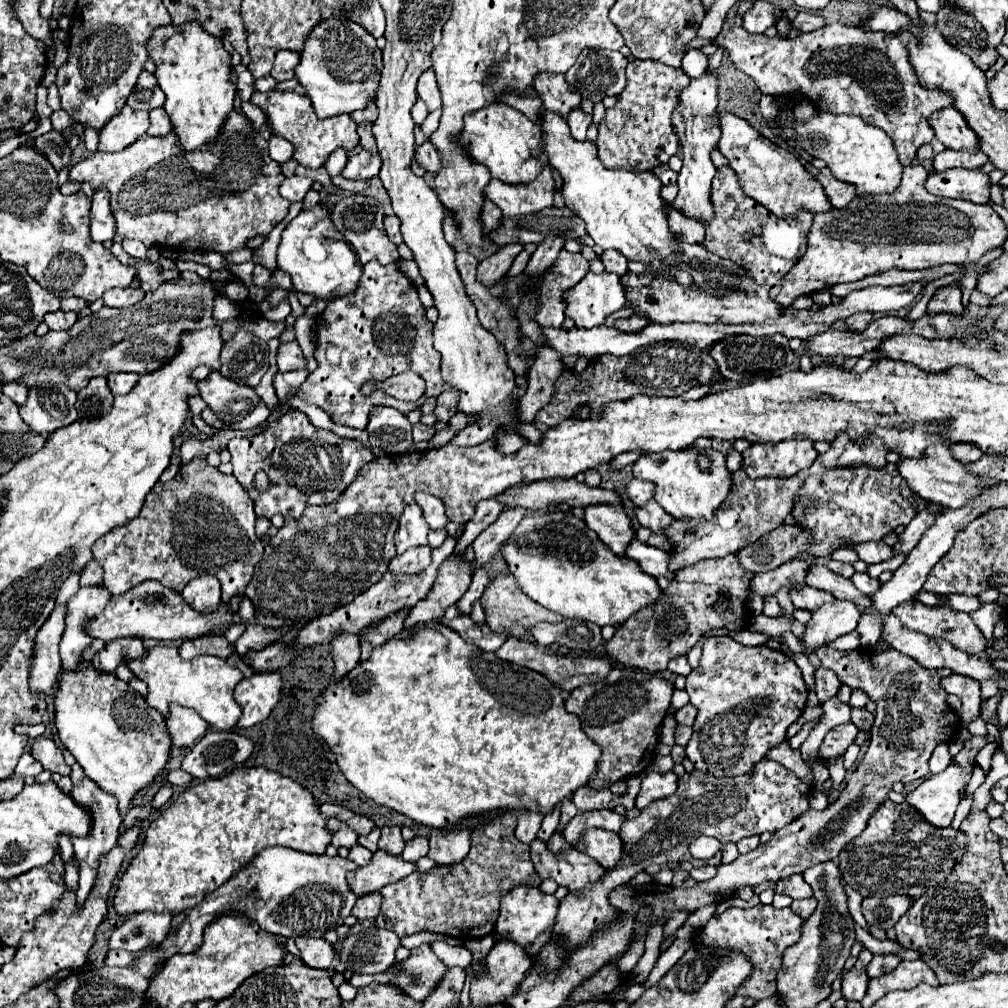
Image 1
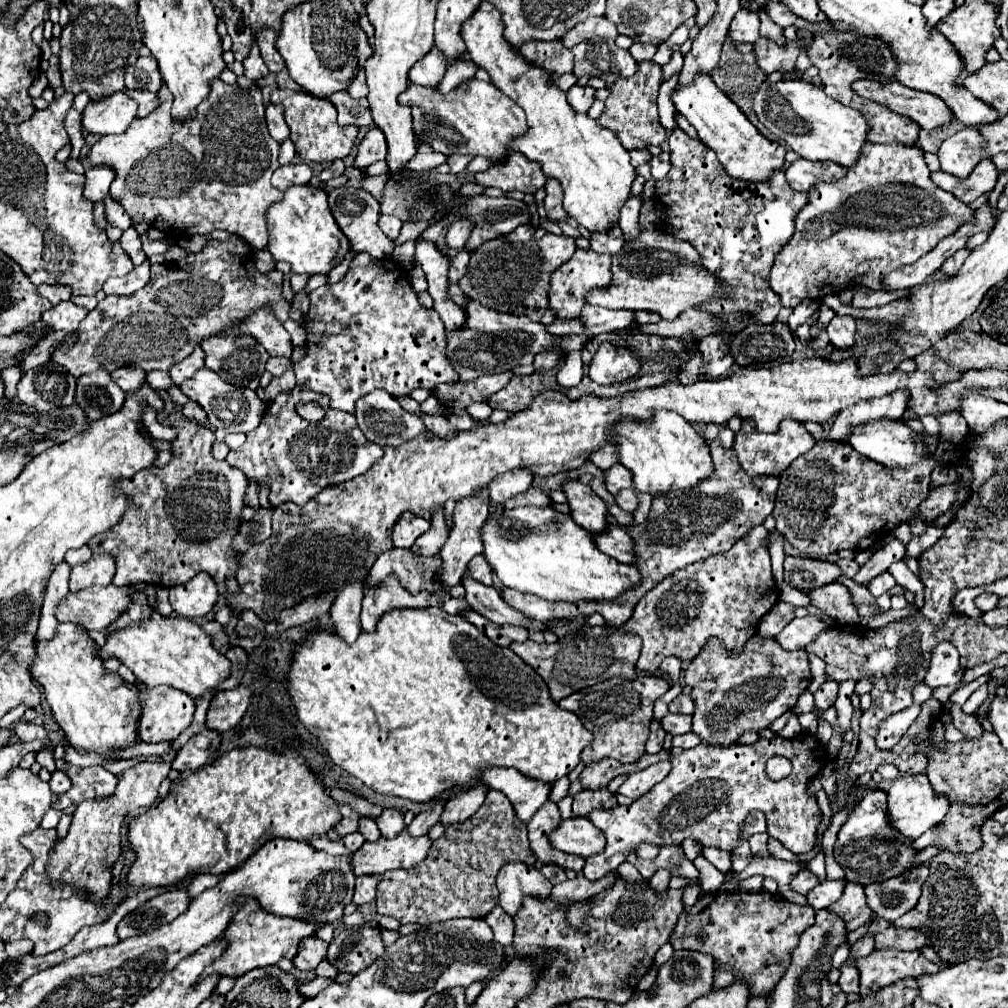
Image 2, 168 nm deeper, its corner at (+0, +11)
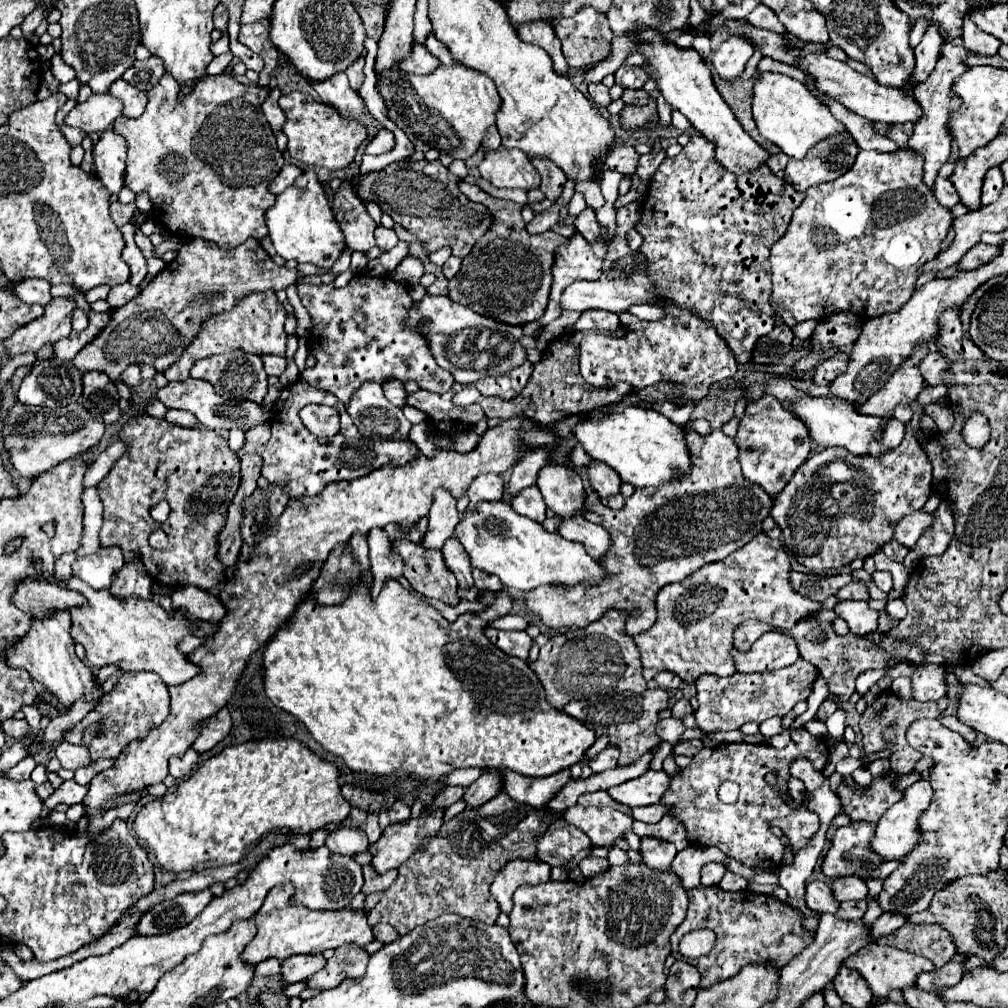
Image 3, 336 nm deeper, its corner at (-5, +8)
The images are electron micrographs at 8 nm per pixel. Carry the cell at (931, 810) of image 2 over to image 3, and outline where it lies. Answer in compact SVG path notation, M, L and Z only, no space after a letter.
M919 780L915 784L911 784L907 790L903 790L903 798L893 804L877 822L877 832L871 840L871 848L875 848L875 852L879 852L879 856L883 856L883 860L893 860L899 856L909 854L921 840L921 830L919 830L919 818L921 814L929 808L933 798L933 788L927 780Z

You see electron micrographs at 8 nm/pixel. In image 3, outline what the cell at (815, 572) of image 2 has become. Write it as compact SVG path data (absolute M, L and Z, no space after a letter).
M791 570L789 580L799 594L803 594L803 596L815 600L815 602L823 602L825 598L839 592L839 588L843 588L843 584L851 582L851 574L817 576L817 574L803 574L803 572Z

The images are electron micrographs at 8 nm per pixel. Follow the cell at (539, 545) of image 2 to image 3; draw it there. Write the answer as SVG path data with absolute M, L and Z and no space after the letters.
M503 500L481 504L471 516L463 514L455 536L469 554L473 568L499 576L509 590L529 592L539 586L569 588L579 582L601 584L607 580L607 570L585 552L583 544L567 540L559 532L547 532L539 522L517 514Z

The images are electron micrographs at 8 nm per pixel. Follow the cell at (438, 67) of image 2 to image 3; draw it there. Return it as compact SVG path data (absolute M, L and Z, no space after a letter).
M415 44L415 52L407 60L403 60L399 68L409 74L431 74L439 64L441 62L425 48L425 44Z

